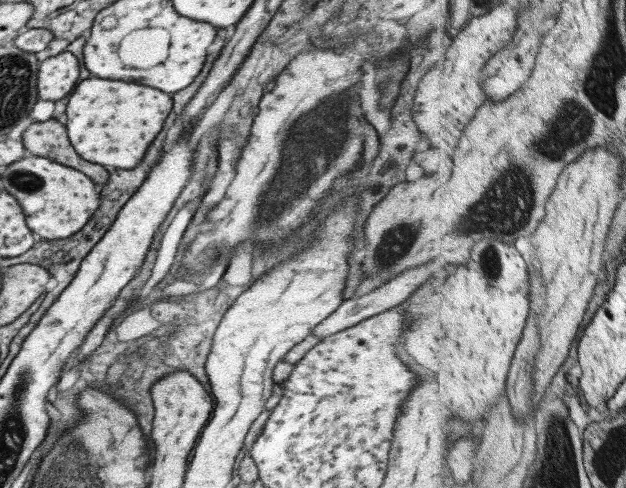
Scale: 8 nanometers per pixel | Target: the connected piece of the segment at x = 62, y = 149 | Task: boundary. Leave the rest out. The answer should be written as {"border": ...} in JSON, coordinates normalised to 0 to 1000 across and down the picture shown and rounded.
{"border":[[[80,244],[73,252],[54,252],[35,273],[38,301],[61,322],[77,322],[83,330],[96,330],[96,338],[109,338],[115,346],[131,350],[141,359],[150,375],[169,375],[173,350],[163,338],[147,338],[144,330],[128,326],[128,318],[118,314],[105,260],[93,252],[89,244]]]}

